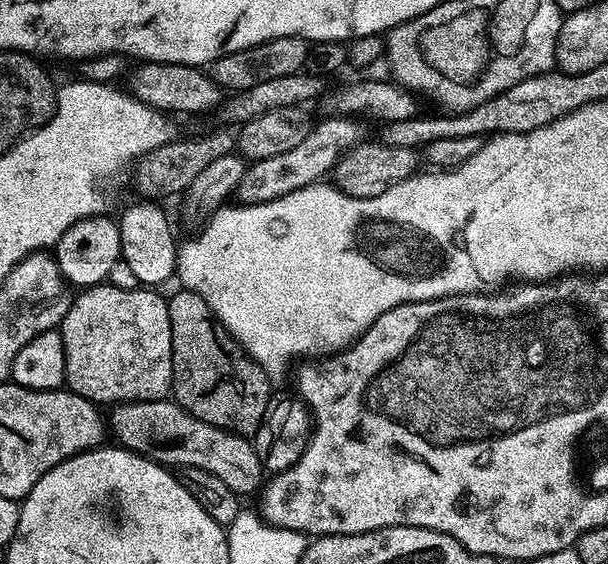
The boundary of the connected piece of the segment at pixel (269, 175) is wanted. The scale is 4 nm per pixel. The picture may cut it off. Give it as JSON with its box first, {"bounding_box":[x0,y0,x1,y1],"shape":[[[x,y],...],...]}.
{"bounding_box":[235,117,359,207],"shape":[[[325,117],[322,123],[318,122],[313,130],[307,133],[307,137],[303,137],[303,141],[299,145],[295,145],[295,149],[291,149],[287,153],[279,153],[279,157],[267,157],[250,162],[245,168],[243,177],[239,181],[235,192],[235,199],[238,204],[250,207],[251,205],[259,205],[260,203],[270,203],[279,197],[283,197],[287,193],[295,193],[295,189],[303,189],[312,183],[320,183],[332,172],[334,165],[341,160],[342,155],[351,147],[356,147],[359,142],[357,136],[357,127],[352,118],[349,117]]]}

